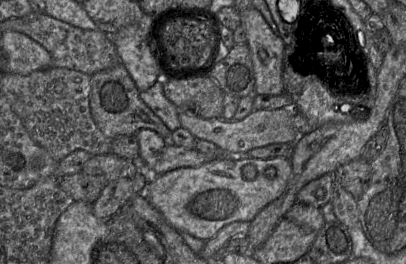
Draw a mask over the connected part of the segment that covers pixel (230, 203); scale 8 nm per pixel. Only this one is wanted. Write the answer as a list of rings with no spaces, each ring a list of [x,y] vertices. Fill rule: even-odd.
[[[220,157],[197,167],[182,167],[161,175],[150,175],[143,194],[174,229],[207,241],[227,224],[251,222],[265,206],[285,192],[291,176],[292,166],[288,158]],[[251,164],[257,168],[257,176],[254,180],[247,180],[242,169]],[[269,167],[277,169],[274,179],[266,176]]]

